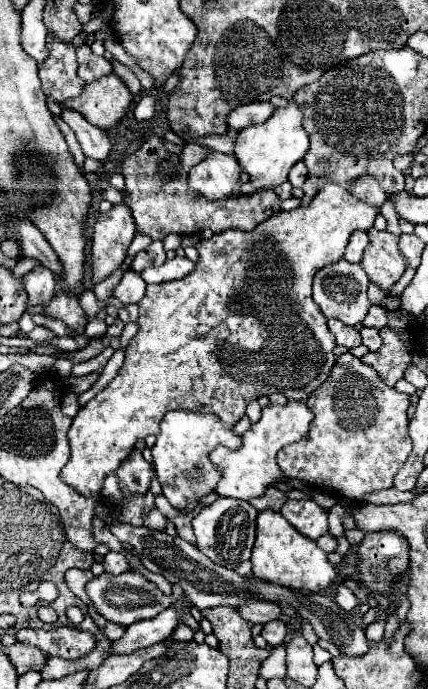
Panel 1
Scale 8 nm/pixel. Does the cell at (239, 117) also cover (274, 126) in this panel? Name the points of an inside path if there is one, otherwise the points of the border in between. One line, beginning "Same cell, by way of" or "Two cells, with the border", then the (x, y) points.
Two cells, with the border (236, 134), (248, 126), (261, 124), (268, 120), (275, 112), (275, 108)

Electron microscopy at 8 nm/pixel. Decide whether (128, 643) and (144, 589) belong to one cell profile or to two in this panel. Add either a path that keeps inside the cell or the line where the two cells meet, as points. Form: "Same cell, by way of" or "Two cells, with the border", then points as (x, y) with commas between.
Two cells, with the border (126, 627), (142, 620), (155, 618), (160, 612), (174, 605)

